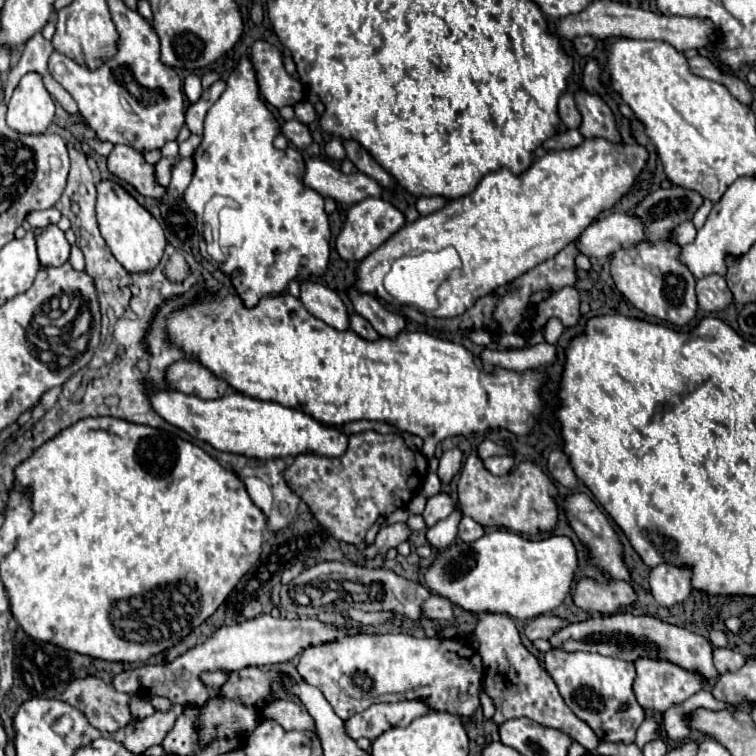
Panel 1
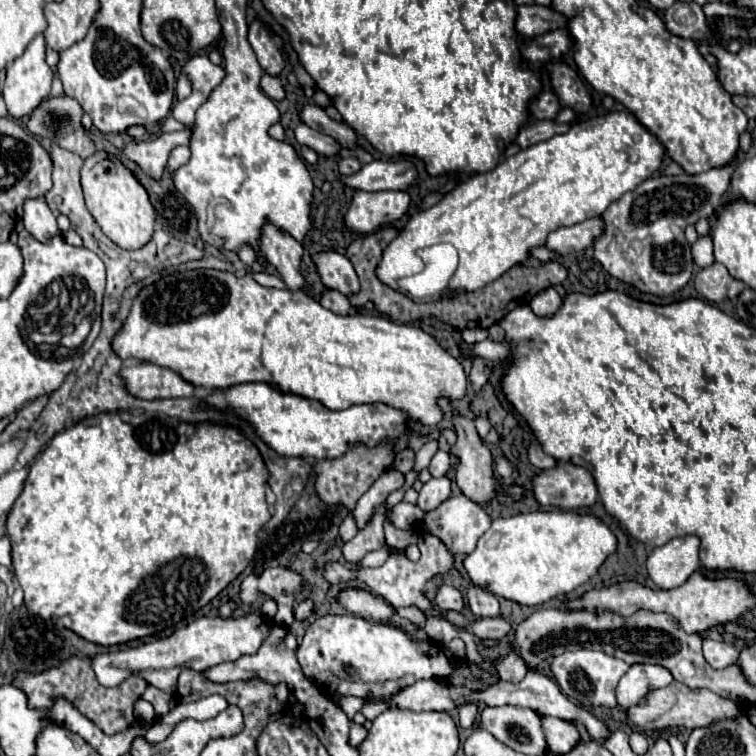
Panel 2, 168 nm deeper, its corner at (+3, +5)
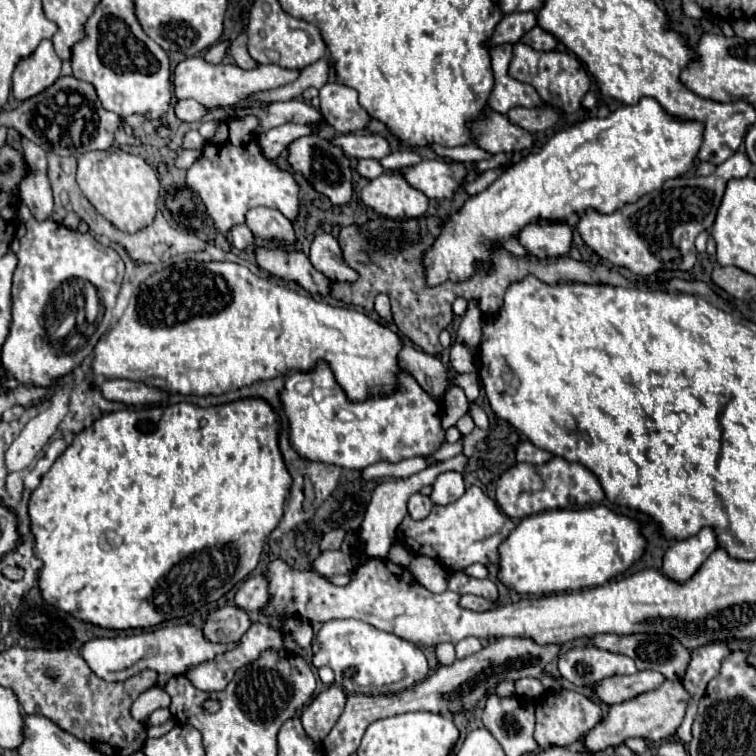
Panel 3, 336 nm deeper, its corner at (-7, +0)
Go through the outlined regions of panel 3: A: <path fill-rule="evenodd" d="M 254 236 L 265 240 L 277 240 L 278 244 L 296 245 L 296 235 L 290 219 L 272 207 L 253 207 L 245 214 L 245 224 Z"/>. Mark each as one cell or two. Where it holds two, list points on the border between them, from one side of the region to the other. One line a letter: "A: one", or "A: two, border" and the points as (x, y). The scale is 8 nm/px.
A: one

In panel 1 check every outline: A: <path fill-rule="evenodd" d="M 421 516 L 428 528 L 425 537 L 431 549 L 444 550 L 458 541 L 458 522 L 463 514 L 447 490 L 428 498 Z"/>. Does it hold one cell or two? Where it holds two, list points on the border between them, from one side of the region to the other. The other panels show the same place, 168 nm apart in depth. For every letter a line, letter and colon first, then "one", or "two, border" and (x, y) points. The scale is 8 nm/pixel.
A: two, border (457, 506), (446, 518), (441, 518), (427, 527)

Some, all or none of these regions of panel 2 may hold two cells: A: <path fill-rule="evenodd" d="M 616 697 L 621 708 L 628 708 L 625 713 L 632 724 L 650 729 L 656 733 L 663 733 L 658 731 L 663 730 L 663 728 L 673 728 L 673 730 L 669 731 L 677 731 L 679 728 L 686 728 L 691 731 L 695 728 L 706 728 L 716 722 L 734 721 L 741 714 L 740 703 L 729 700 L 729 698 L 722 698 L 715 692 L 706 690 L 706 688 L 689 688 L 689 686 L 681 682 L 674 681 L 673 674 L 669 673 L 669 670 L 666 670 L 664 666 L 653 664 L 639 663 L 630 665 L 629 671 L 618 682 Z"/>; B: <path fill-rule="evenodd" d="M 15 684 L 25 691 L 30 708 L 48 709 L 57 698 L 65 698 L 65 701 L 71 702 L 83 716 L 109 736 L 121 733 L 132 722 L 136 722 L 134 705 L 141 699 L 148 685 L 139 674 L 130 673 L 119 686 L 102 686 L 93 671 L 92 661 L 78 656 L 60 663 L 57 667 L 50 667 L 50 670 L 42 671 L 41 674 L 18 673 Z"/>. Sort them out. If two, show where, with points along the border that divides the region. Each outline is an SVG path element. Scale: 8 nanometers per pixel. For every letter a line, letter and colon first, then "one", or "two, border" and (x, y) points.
A: two, border (673, 682), (664, 687), (654, 689), (645, 697), (643, 702), (628, 708)
B: one

